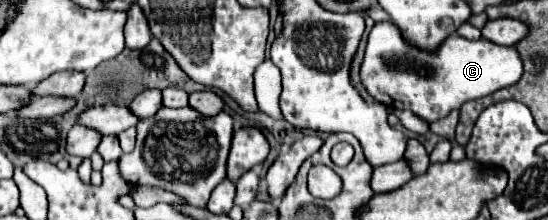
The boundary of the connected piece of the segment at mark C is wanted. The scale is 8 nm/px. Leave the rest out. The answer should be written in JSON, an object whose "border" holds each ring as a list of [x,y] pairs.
{"border":[[[376,22],[368,36],[360,76],[366,90],[378,102],[396,110],[412,110],[426,122],[434,122],[468,100],[488,96],[518,82],[522,76],[522,60],[512,46],[506,48],[486,38],[466,40],[462,36],[446,38],[434,54],[426,54],[408,46],[390,22]]]}

